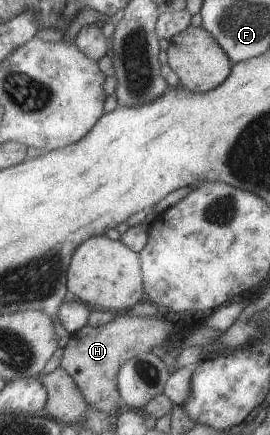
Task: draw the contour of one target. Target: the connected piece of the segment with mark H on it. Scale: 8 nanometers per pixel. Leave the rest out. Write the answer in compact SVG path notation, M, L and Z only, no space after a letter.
M123 312L112 322L99 327L84 325L70 334L60 366L74 379L92 408L115 416L123 408L117 379L120 367L137 354L151 352L154 346L168 342L174 330L174 323L162 314L141 317Z

